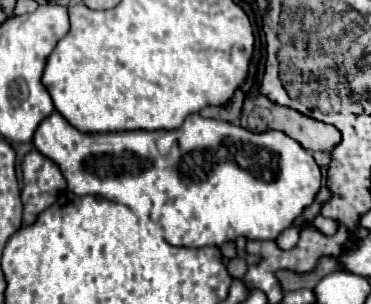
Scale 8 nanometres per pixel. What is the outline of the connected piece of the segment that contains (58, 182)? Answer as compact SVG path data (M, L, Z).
M31 150L21 160L23 172L23 224L31 226L37 216L49 208L61 192L67 190L67 182L59 170L59 166L43 156L39 150Z

